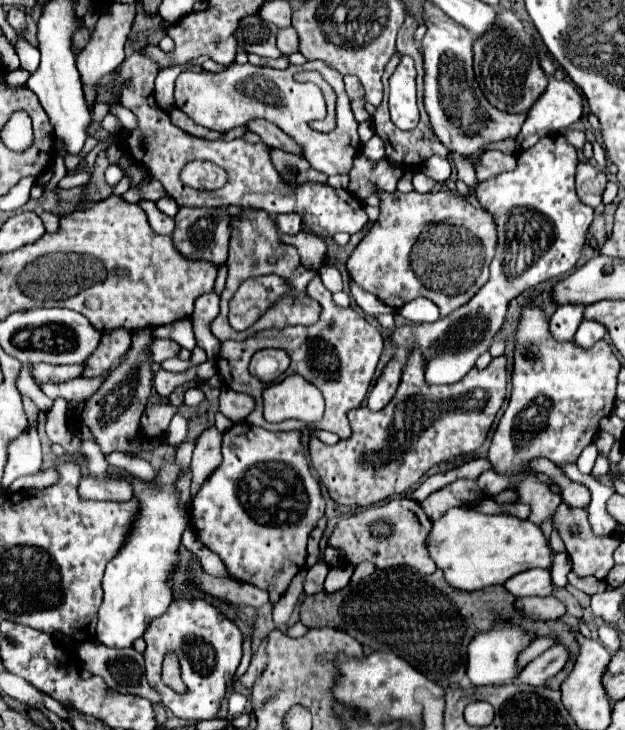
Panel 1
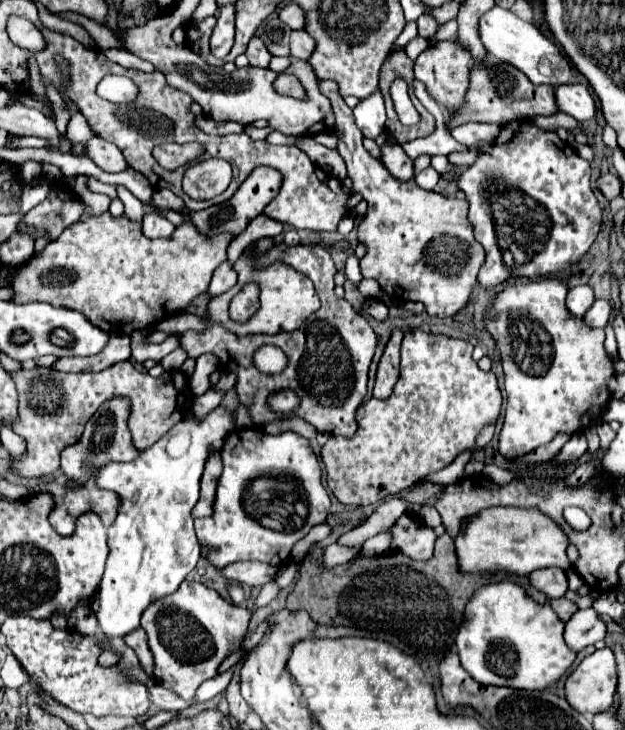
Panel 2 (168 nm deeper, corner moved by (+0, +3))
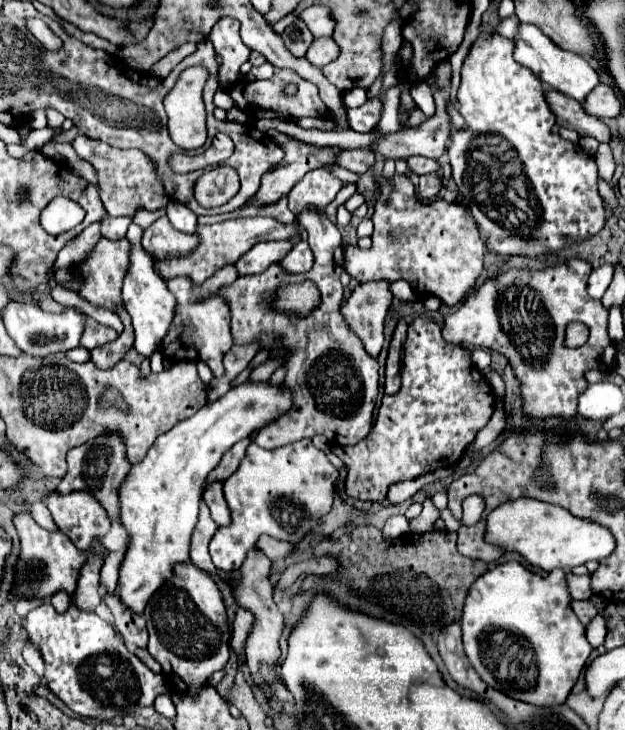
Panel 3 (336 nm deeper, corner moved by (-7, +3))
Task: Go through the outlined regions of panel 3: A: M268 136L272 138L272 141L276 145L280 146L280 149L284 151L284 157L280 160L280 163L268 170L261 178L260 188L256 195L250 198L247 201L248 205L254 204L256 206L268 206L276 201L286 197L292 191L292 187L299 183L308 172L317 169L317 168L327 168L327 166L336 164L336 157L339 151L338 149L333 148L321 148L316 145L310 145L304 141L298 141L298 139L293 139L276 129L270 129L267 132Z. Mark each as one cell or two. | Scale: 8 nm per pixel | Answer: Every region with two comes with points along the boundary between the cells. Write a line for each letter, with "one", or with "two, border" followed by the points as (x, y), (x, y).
A: one

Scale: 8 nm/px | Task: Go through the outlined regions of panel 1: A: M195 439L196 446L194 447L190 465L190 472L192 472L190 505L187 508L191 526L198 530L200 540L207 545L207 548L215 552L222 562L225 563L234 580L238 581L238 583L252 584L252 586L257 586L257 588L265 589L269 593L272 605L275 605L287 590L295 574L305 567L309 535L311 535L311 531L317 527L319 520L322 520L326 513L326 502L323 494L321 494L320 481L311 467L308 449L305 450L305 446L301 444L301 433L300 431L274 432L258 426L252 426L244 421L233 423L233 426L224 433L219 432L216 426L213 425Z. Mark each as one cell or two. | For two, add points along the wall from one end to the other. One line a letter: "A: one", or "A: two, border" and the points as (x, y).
A: two, border (222, 433), (222, 460), (200, 486), (192, 501)

